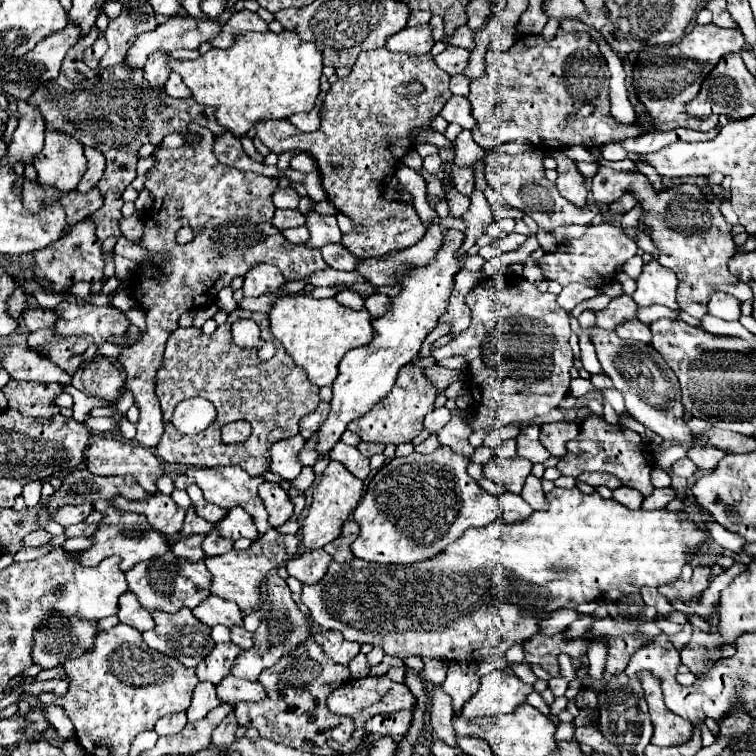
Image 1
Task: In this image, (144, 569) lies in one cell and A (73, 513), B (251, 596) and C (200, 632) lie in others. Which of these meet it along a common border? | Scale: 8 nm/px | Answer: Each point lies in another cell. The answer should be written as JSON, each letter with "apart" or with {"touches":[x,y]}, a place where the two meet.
{"A":"apart","B":{"touches":[208,573]},"C":{"touches":[172,613]}}

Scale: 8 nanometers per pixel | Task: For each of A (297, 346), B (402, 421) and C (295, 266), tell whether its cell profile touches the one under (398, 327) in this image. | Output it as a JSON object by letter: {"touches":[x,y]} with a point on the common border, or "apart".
{"A":{"touches":[353,349]},"B":{"touches":[380,400]},"C":"apart"}

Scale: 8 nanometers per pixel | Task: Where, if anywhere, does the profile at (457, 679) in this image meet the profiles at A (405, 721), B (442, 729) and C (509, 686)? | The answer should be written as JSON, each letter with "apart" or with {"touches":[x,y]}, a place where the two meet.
{"A":"apart","B":{"touches":[448,697]},"C":{"touches":[472,696]}}

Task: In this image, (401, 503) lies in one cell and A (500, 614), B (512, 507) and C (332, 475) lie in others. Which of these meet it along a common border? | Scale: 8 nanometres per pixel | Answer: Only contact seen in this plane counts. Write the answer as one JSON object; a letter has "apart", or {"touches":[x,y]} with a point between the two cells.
{"A":{"touches":[426,558]},"B":{"touches":[500,508]},"C":{"touches":[359,502]}}

